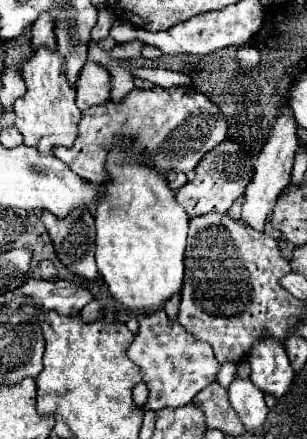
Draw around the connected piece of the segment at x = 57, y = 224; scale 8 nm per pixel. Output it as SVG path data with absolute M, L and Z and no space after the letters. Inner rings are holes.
M42 212L42 222L52 238L60 262L76 276L82 276L88 282L96 280L98 270L94 260L94 216L90 212L82 212L82 216L58 220L56 216L50 216L50 212Z

